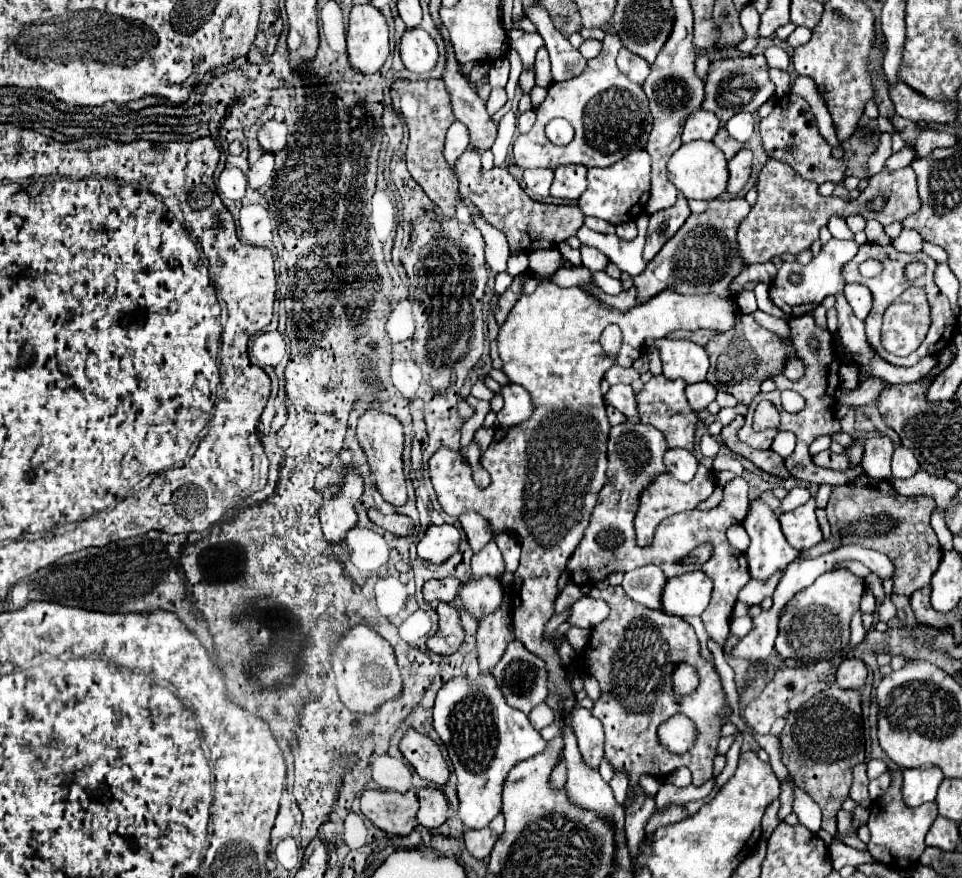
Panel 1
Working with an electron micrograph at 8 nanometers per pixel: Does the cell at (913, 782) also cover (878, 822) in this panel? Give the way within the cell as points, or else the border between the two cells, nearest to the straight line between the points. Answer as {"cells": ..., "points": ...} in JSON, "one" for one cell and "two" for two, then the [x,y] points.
{"cells":"two","points":[[903,769],[903,782],[901,785],[901,793],[904,804],[906,804],[906,806],[909,807],[916,807],[921,806],[926,802],[935,801]]}

